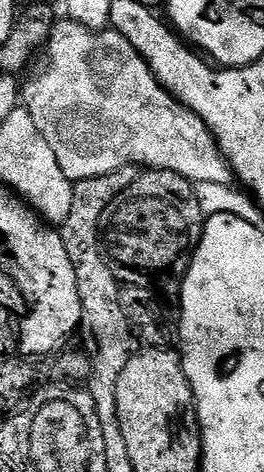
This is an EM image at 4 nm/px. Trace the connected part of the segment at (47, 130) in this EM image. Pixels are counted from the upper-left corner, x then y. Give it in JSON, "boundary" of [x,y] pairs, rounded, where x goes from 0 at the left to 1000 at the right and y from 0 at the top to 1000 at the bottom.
{"boundary":[[[269,40],[216,42],[182,78],[178,112],[167,148],[114,165],[106,182],[102,176],[87,182],[83,222],[129,252],[144,278],[159,278],[174,303],[189,303],[205,328],[220,328],[220,354],[235,354],[277,388],[417,371],[481,350],[527,350],[549,360],[659,362],[731,388],[883,390],[879,356],[780,261],[629,195],[568,150],[553,125],[538,125],[538,117],[523,117],[523,108],[508,108],[436,61],[413,57],[367,66]]]}

